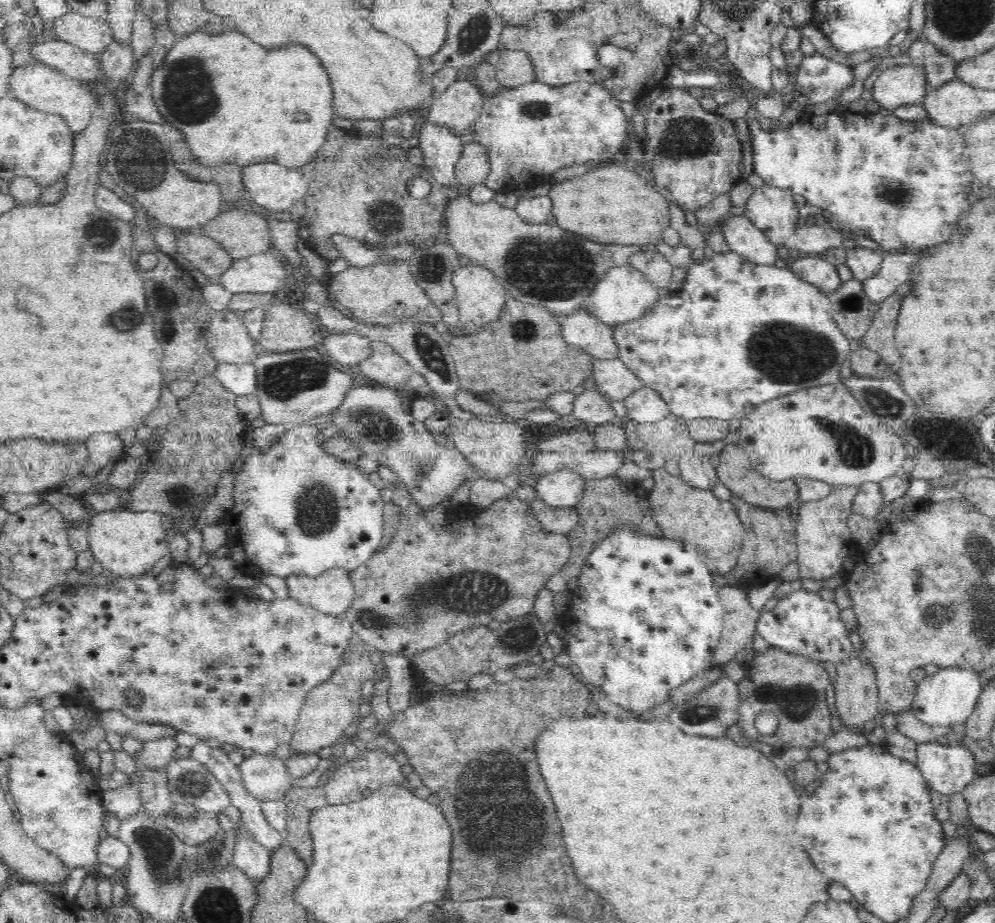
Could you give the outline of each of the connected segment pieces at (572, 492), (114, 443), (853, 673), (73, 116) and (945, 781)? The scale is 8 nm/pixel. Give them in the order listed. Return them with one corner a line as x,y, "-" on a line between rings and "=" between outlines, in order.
562,468
538,479
534,486
538,499
555,507
574,507
585,494
588,481
574,470
=
100,432
90,436
85,443
89,460
84,474
88,477
96,476
108,464
118,463
127,453
127,448
124,447
118,434
=
857,654
840,661
835,667
835,705
839,717
843,726
860,729
879,712
876,669
870,663
860,661
=
40,62
14,67
10,87
15,91
15,97
26,102
27,106
38,108
40,112
62,115
75,133
83,133
90,120
93,120
92,112
97,108
90,92
86,92
76,79
72,80
53,66
=
937,739
917,744
916,766
932,790
944,795
962,793
977,775
976,753
958,741

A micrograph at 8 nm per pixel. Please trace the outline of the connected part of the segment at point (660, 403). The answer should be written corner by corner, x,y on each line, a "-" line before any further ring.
639,388
623,401
626,402
626,419
634,418
638,422
656,422
671,413
668,403
652,388

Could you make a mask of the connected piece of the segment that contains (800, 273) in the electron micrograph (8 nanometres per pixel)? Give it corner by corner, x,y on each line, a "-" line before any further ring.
817,253
801,254
792,264
791,270
803,281
813,284
820,291
835,291
843,282
838,270

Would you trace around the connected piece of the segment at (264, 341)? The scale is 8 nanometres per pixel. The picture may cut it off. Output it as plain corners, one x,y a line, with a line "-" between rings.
279,301
269,308
258,341
263,352
286,352
317,347
321,334
304,311

